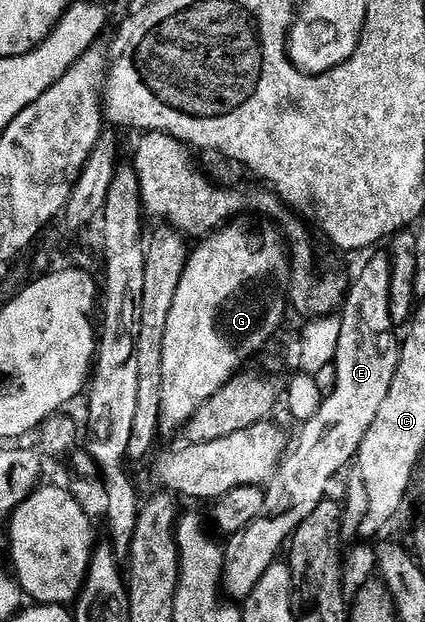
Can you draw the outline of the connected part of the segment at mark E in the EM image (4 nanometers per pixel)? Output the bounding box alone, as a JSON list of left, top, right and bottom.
[224,254,400,601]

